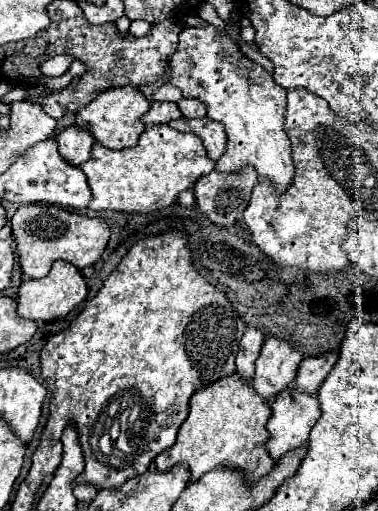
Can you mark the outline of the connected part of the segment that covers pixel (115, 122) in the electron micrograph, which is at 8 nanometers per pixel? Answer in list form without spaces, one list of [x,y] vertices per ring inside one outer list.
[[[119,86],[119,88],[111,88],[99,94],[93,102],[81,108],[77,112],[77,124],[83,128],[91,128],[95,140],[107,148],[127,148],[127,146],[135,146],[141,132],[145,130],[141,116],[149,110],[149,106],[151,102],[139,88]]]

